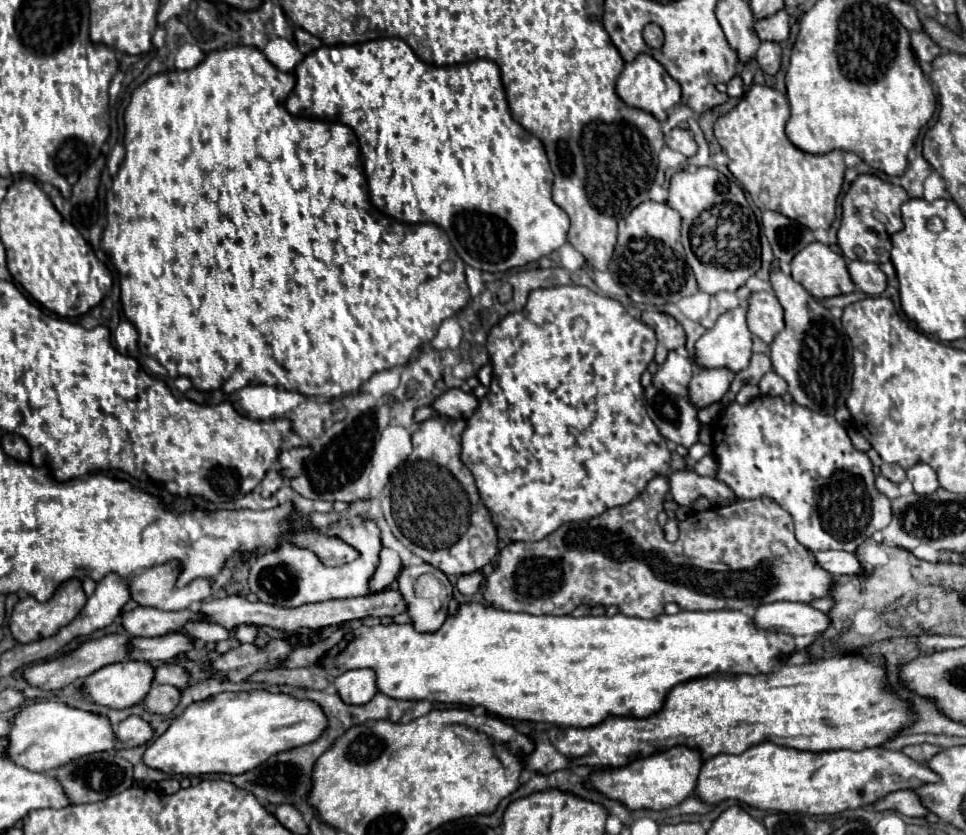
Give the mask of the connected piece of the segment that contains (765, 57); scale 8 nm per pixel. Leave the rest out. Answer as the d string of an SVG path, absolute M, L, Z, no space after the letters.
M761 42L755 60L765 74L777 74L781 68L781 46L777 42Z

